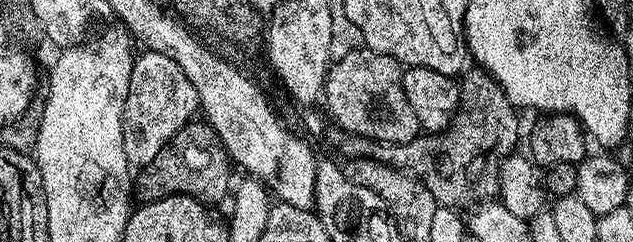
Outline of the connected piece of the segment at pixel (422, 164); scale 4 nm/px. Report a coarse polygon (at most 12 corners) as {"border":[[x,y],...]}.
{"border":[[463,71],[447,127],[385,148],[442,209],[495,198],[519,112]]}

